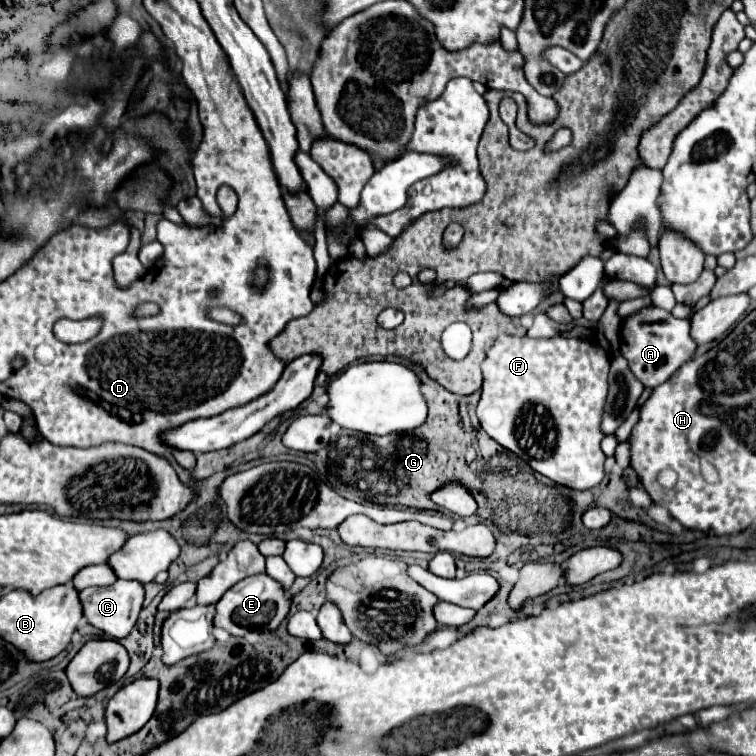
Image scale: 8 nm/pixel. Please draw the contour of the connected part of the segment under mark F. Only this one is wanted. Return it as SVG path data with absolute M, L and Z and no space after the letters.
M502 334L488 350L482 362L482 398L478 402L478 420L484 432L510 452L522 452L522 458L540 474L550 480L588 490L604 478L606 454L600 448L604 432L600 430L600 414L608 398L608 370L610 354L598 344L596 336L590 338L530 338Z

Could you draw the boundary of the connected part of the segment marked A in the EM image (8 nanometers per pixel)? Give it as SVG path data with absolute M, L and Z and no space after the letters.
M642 308L634 312L620 330L620 352L630 364L636 378L650 388L664 384L682 364L692 360L698 344L690 334L690 322L674 318L662 308Z

